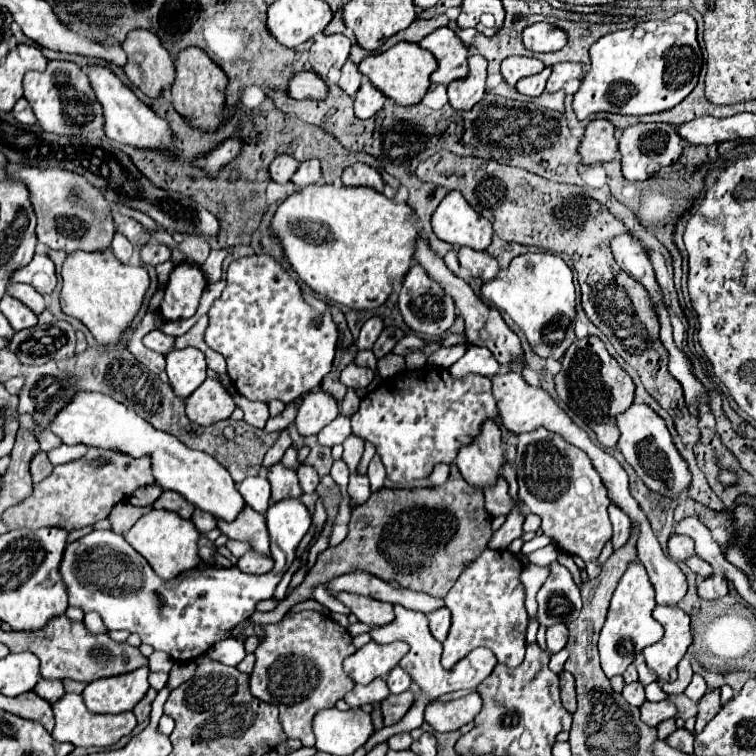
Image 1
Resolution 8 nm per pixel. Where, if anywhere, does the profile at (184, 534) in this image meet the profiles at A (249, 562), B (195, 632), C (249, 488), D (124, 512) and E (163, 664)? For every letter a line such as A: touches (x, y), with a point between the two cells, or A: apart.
A: apart
B: touches (151, 567)
C: apart
D: touches (137, 520)
E: apart

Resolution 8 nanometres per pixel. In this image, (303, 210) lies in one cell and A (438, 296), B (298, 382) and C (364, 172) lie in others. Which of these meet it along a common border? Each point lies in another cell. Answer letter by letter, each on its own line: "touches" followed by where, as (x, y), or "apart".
A: touches (406, 274)
B: touches (321, 297)
C: touches (364, 186)

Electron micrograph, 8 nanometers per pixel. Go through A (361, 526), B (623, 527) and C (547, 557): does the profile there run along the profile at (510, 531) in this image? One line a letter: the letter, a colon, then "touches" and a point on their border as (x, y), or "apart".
A: touches (489, 539)
B: apart
C: apart

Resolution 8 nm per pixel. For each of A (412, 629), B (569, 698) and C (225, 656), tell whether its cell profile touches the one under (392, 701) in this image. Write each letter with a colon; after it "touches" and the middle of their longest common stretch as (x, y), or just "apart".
A: touches (405, 713)
B: apart
C: apart

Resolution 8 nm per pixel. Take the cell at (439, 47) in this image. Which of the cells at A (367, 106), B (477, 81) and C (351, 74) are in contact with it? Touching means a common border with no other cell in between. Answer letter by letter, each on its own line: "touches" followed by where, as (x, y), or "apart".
A: apart
B: touches (462, 78)
C: apart

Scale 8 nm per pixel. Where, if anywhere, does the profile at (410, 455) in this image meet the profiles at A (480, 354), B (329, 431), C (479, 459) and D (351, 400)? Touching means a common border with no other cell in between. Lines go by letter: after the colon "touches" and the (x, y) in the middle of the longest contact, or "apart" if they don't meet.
A: touches (467, 374)
B: touches (351, 425)
C: touches (474, 440)
D: touches (357, 409)

